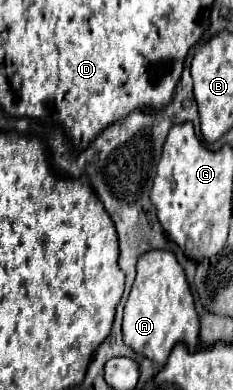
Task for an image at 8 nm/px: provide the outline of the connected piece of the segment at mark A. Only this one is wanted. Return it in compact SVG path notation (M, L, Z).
M148 251L136 265L136 279L124 307L122 323L124 343L150 361L164 365L176 343L186 343L190 351L198 349L198 313L188 287L186 273L172 251Z

